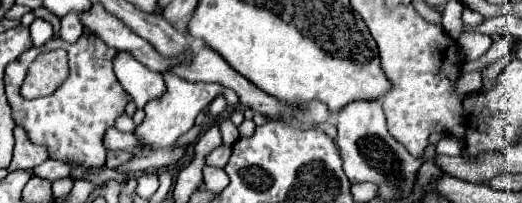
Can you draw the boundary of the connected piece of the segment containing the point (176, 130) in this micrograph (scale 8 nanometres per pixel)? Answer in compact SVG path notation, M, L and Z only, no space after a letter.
M164 74L166 80L166 94L158 100L148 102L146 110L146 118L142 120L140 126L134 128L134 136L138 138L138 142L142 142L142 146L150 146L150 152L158 150L158 148L172 148L178 138L182 134L186 134L192 126L196 116L216 98L222 94L229 106L233 106L239 102L238 95L231 89L225 88L218 83L204 82L186 82L174 74Z

